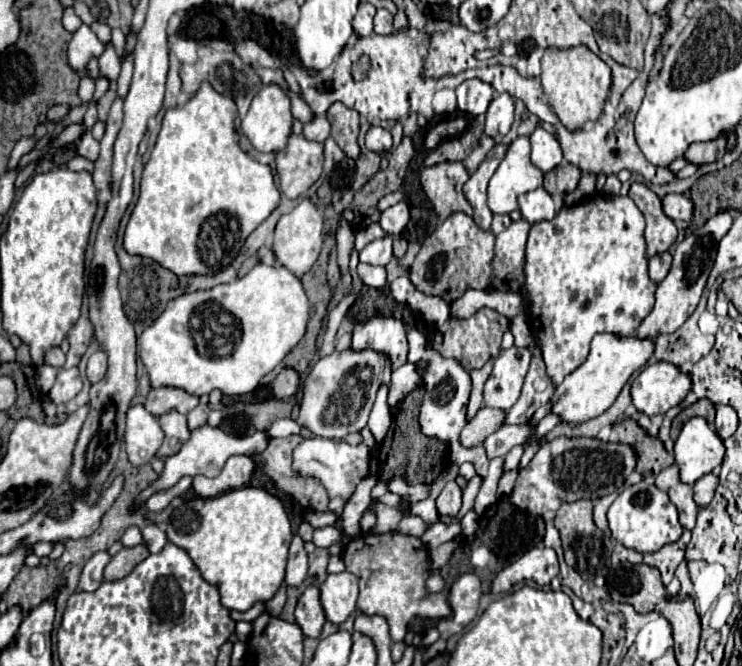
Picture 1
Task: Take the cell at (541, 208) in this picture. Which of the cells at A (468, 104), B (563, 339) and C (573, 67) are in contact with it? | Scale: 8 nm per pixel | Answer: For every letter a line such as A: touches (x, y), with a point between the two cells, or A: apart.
A: apart
B: touches (546, 220)
C: apart

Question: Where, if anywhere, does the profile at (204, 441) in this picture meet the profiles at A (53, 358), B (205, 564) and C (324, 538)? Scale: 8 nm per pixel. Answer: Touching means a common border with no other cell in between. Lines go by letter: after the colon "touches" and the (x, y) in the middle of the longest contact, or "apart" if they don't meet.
A: apart
B: apart
C: apart

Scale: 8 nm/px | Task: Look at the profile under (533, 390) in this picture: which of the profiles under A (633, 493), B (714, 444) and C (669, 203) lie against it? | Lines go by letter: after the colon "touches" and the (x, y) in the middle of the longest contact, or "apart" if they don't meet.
A: apart
B: apart
C: apart

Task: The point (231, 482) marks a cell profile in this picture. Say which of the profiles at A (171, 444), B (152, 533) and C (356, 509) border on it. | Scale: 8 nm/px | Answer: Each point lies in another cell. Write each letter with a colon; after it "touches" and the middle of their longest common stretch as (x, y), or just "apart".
A: apart
B: apart
C: apart

